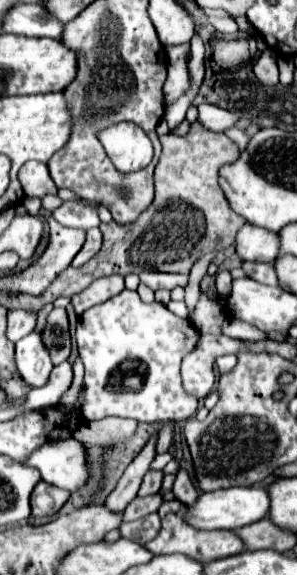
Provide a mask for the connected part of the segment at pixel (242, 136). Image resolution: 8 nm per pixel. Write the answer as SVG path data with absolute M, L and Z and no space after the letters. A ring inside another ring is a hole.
M236 127L226 129L226 131L224 131L224 135L228 135L234 143L238 143L238 147L240 147L240 149L244 149L244 145L248 145L248 141L250 141L250 137L248 137L242 129L236 129Z

